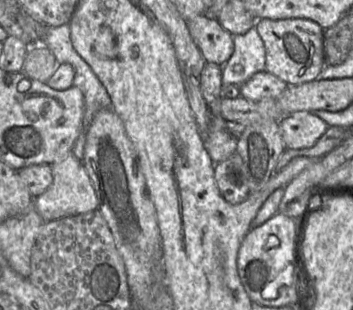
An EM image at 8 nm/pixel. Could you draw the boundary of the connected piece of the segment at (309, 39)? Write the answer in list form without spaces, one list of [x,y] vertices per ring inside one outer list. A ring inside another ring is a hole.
[[[291,18],[255,20],[255,28],[264,43],[265,71],[275,75],[288,85],[297,85],[318,78],[324,62],[324,30],[309,19]]]

